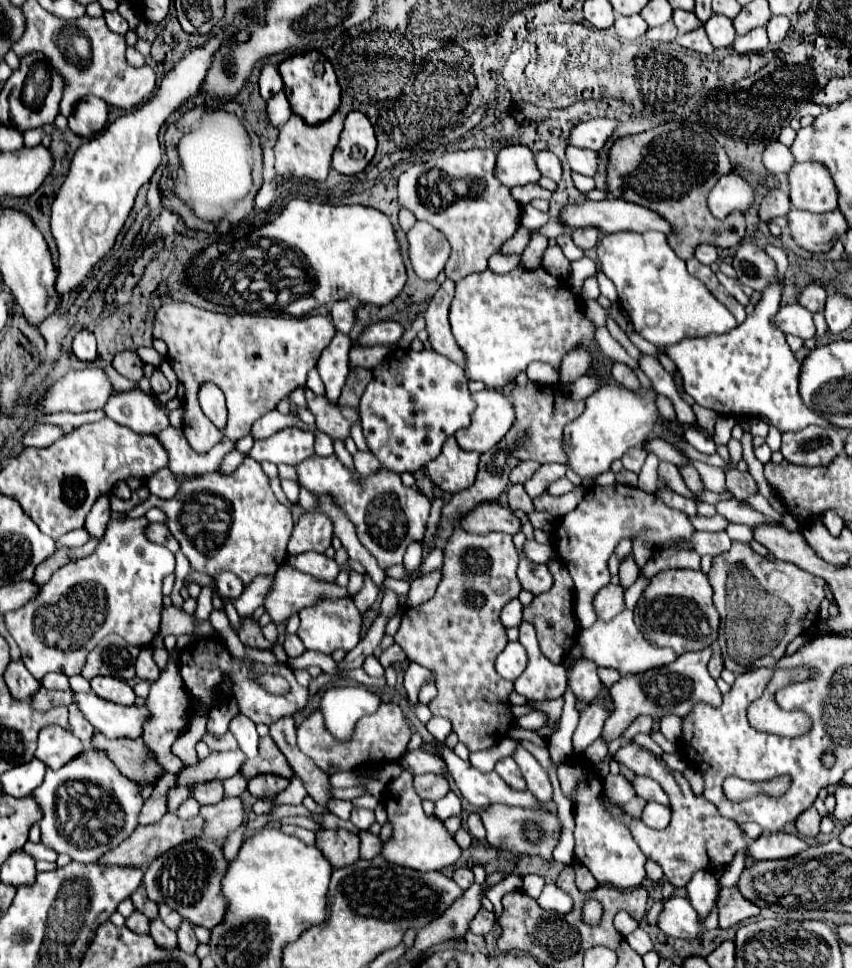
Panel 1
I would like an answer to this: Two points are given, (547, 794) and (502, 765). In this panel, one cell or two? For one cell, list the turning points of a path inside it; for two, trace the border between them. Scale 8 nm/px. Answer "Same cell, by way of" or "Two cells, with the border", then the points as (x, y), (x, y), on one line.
Two cells, with the border (512, 756), (512, 758), (517, 762), (517, 765), (519, 765), (520, 774), (523, 774), (528, 790)

